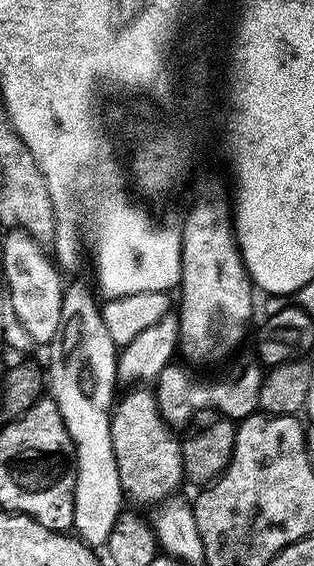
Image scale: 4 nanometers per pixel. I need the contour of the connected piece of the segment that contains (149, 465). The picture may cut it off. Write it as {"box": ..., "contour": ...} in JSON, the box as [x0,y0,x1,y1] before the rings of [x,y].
{"box":[112,390,185,495],"contour":[[[151,390],[132,391],[117,402],[112,431],[121,477],[131,494],[133,491],[136,495],[168,495],[179,483],[185,482],[181,440],[172,436],[173,428],[163,419]]]}

